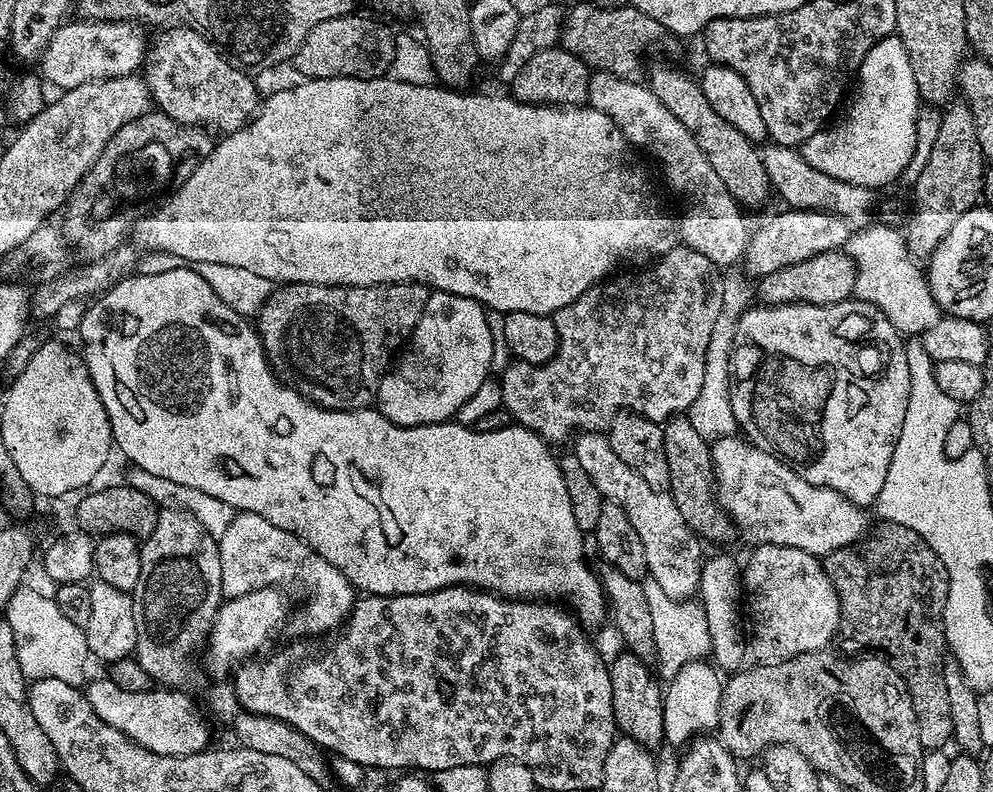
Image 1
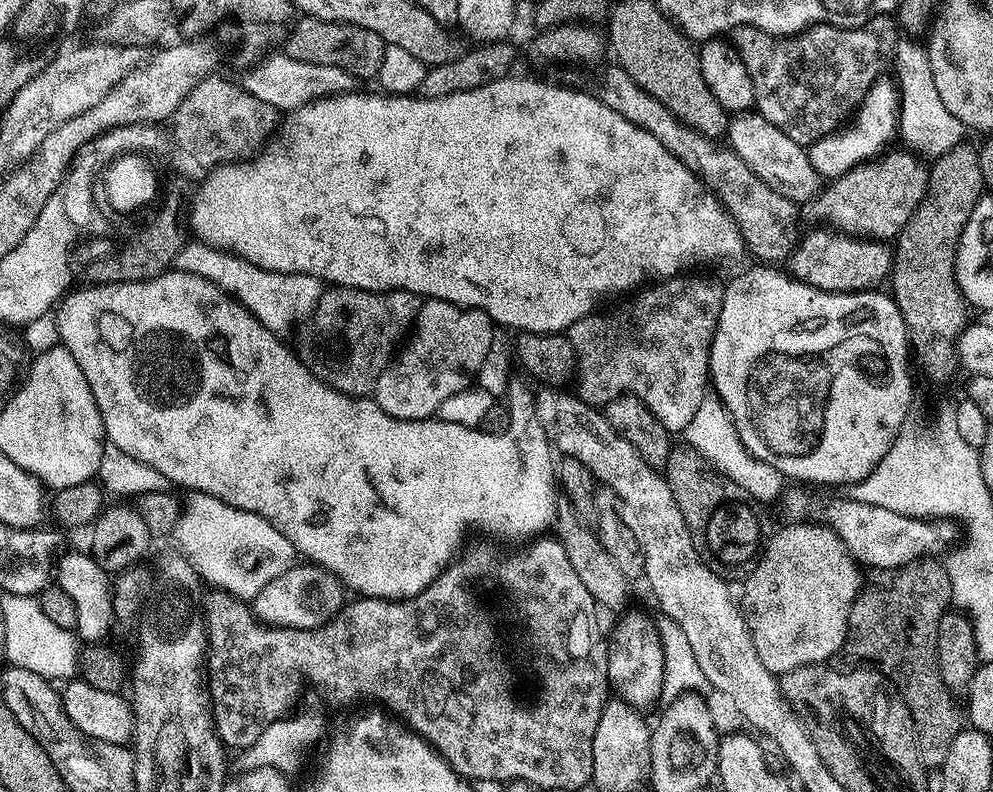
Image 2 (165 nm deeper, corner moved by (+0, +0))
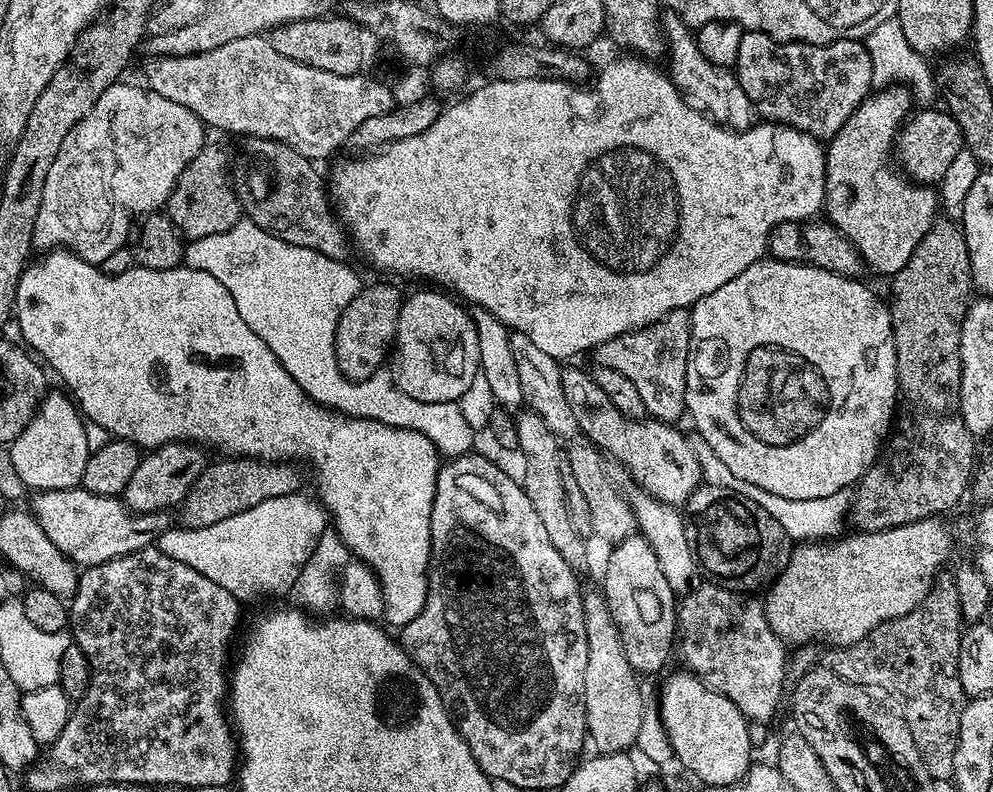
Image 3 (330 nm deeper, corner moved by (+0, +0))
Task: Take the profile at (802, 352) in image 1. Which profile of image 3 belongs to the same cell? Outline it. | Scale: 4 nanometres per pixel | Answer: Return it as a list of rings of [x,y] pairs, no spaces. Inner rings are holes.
[[[761,258],[755,264],[746,266],[738,278],[730,278],[726,286],[718,286],[714,294],[706,294],[706,298],[692,305],[684,407],[687,415],[692,415],[693,426],[700,431],[699,439],[709,444],[735,477],[788,499],[826,498],[830,494],[838,494],[842,489],[851,489],[876,463],[898,412],[896,347],[889,305],[885,301],[883,304],[866,285],[860,283],[859,279],[839,276],[812,265]]]

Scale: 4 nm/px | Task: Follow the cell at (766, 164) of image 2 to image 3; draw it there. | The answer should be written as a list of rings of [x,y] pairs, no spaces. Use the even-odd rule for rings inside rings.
[[[668,14],[662,20],[663,36],[666,41],[666,59],[668,58],[667,75],[672,85],[680,91],[680,97],[694,110],[711,116],[717,124],[727,126],[737,132],[745,132],[757,124],[758,114],[754,102],[746,98],[746,90],[738,82],[732,68],[723,68],[711,64],[698,50],[696,37],[680,17]]]

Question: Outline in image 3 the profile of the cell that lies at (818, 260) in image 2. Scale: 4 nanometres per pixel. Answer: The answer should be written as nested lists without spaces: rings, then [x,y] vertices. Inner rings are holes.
[[[888,86],[869,95],[868,99],[856,107],[854,114],[846,118],[842,130],[838,130],[838,134],[834,134],[827,141],[824,153],[826,194],[823,211],[826,213],[826,220],[833,227],[840,229],[841,234],[857,249],[869,269],[872,267],[874,271],[881,272],[885,278],[895,276],[898,270],[902,270],[902,266],[906,266],[906,262],[910,262],[910,254],[914,254],[918,242],[926,238],[926,234],[938,219],[937,189],[906,179],[905,173],[894,167],[896,137],[900,135],[900,129],[913,111],[912,104],[914,105],[914,97],[904,86]]]

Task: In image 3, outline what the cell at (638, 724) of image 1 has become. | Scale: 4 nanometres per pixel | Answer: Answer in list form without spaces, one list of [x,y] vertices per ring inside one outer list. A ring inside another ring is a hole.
[[[627,536],[609,552],[612,553],[609,554],[608,565],[604,568],[602,595],[610,610],[610,618],[614,618],[614,626],[618,626],[618,638],[622,642],[622,650],[626,650],[626,662],[630,662],[637,674],[660,672],[672,656],[672,643],[675,645],[678,640],[677,593],[673,592],[670,582],[666,582],[666,574],[662,574],[662,566],[658,566],[658,557],[644,536]]]

